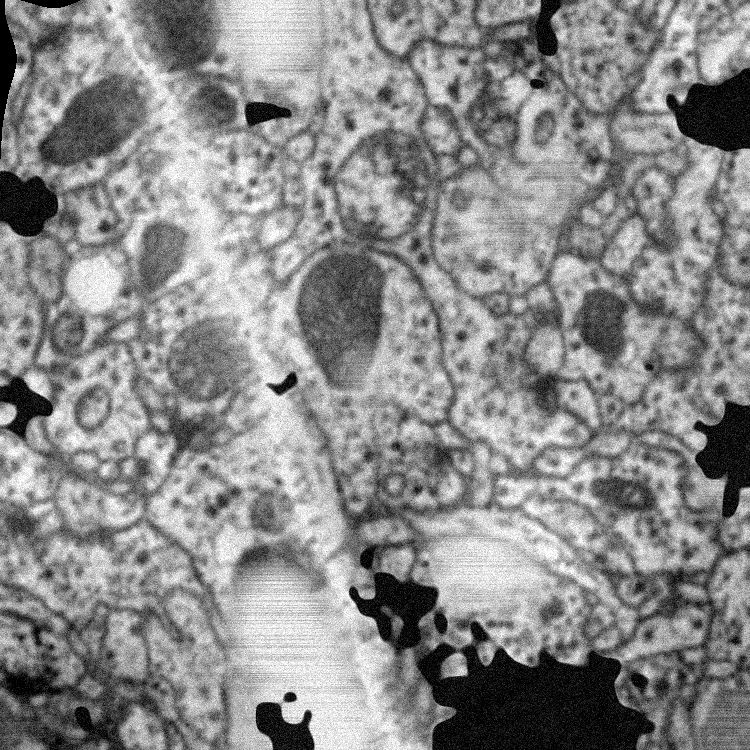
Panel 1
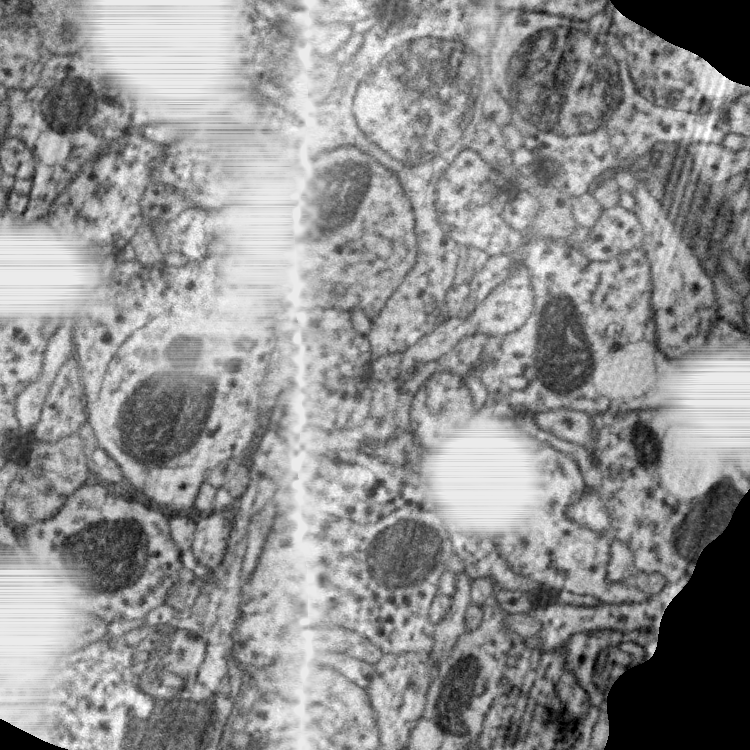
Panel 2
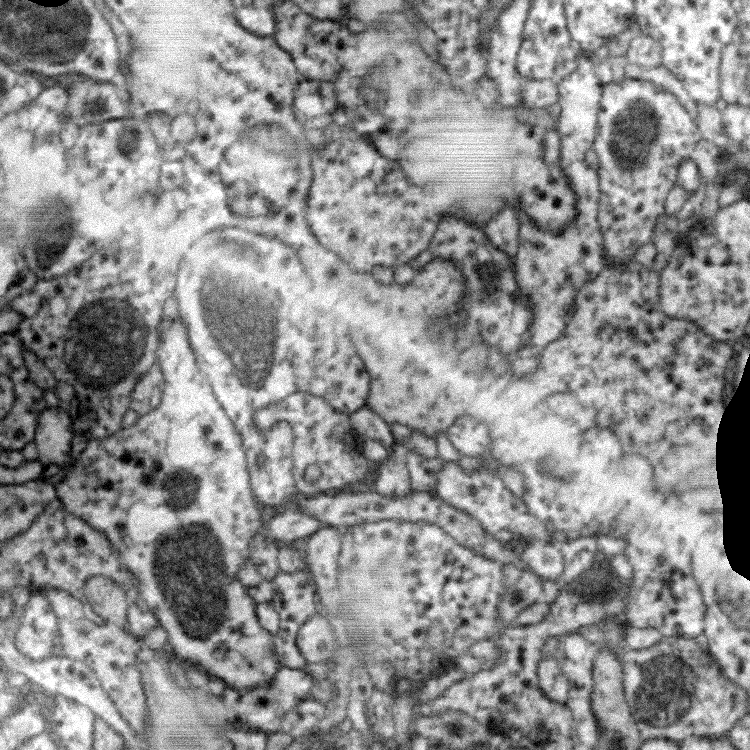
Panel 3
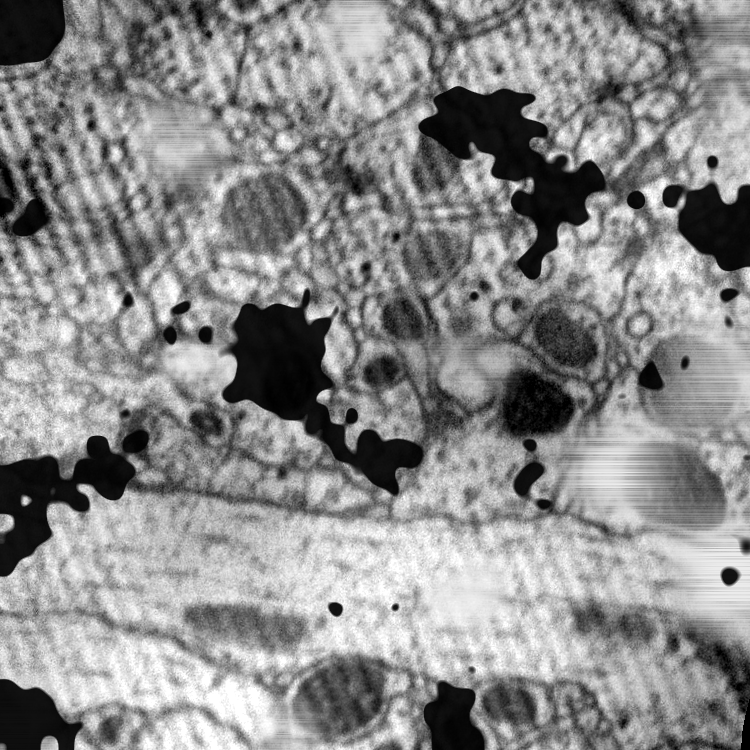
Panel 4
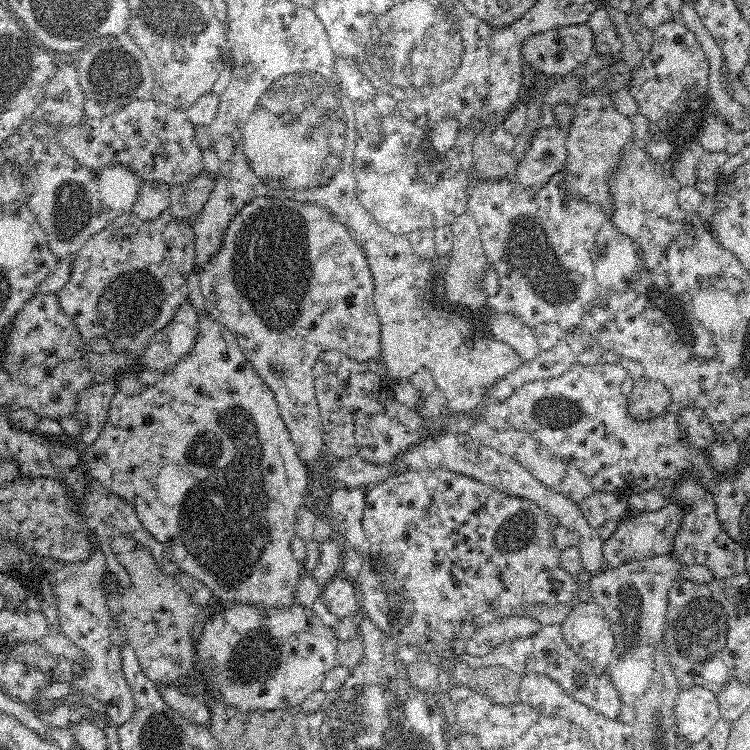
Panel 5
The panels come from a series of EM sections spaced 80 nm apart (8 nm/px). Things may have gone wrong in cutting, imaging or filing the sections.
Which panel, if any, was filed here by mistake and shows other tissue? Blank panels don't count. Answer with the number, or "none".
4

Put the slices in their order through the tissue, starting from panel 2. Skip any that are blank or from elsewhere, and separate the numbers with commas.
2, 5, 1, 3

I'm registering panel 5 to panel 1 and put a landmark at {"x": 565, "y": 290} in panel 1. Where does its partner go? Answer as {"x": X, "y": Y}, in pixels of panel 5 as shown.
{"x": 488, "y": 217}

